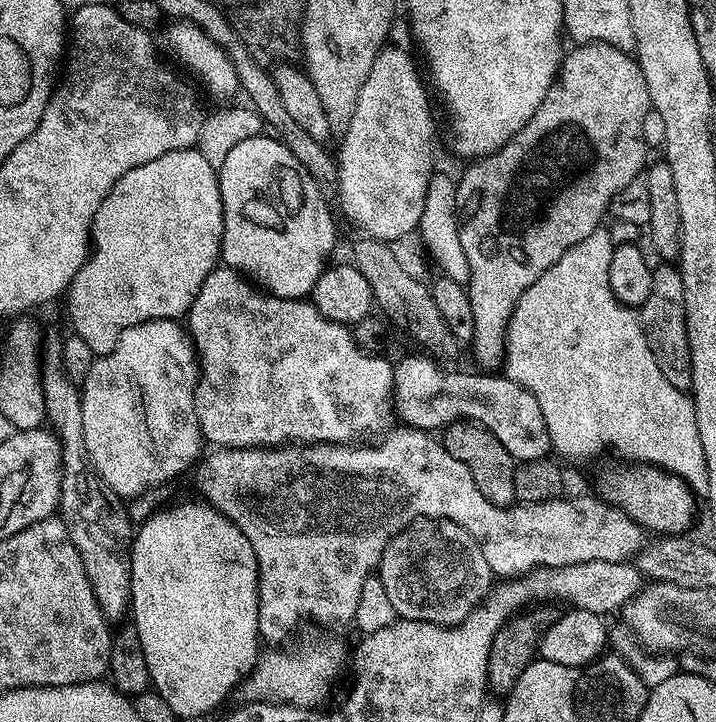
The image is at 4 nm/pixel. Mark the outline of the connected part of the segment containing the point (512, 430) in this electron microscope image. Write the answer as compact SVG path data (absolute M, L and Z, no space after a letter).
M405 354L402 359L395 361L392 369L392 403L395 415L403 425L418 428L421 432L431 433L436 430L432 428L443 430L450 424L471 422L484 428L490 434L494 434L494 438L498 438L498 442L502 442L502 446L506 446L512 459L517 462L543 460L549 455L548 431L544 425L542 410L538 410L538 402L534 398L534 394L530 394L521 384L508 379L503 374L475 376L472 372L447 372L446 369L439 368L436 365L439 363L429 355L419 355Z

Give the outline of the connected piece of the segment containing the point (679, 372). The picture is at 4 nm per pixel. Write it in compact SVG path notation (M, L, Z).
M672 266L656 268L650 298L638 309L640 327L648 339L652 357L658 362L658 370L662 370L662 378L670 382L679 392L687 393L692 386L690 374L690 350L686 342L686 324L684 322L684 299L682 298L682 278L679 271Z

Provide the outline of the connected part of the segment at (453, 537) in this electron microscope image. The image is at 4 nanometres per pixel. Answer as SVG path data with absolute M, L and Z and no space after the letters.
M423 518L382 550L378 575L397 617L437 626L461 624L494 587L494 573L474 538L453 520Z

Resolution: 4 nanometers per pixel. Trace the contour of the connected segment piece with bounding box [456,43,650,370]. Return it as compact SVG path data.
M576 44L573 49L569 56L567 53L561 59L560 71L556 74L556 81L550 86L546 98L542 98L542 106L538 106L538 110L534 110L534 118L530 118L530 122L526 122L526 126L522 126L522 130L518 130L518 134L514 134L514 138L510 138L510 142L506 142L494 154L481 156L479 160L471 161L467 165L468 169L465 170L464 177L459 177L456 186L460 251L463 263L466 265L466 272L468 268L466 287L470 298L470 310L474 312L474 334L470 341L470 347L472 347L473 354L476 355L477 362L484 367L481 369L484 370L496 370L503 365L504 341L508 335L508 323L524 291L530 286L534 286L534 282L538 282L538 278L542 278L542 274L546 270L550 270L550 266L554 266L554 262L558 262L558 258L562 258L562 254L566 250L570 250L570 246L582 242L582 238L594 234L594 230L601 227L603 220L600 219L603 218L604 212L606 216L612 199L623 188L630 186L630 182L634 182L634 178L641 175L646 168L642 118L646 118L646 114L650 111L650 105L646 82L642 78L640 65L627 51L615 48L612 44Z

